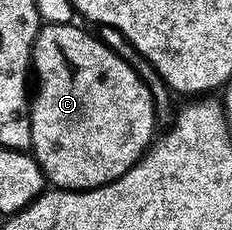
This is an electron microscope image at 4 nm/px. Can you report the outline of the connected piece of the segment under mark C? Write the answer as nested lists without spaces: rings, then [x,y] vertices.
[[[51,22],[40,25],[39,35],[35,38],[35,49],[31,52],[33,63],[33,74],[39,77],[39,87],[34,87],[31,98],[31,127],[33,128],[33,140],[31,141],[30,153],[34,154],[39,167],[43,169],[43,177],[52,187],[60,190],[92,190],[98,186],[109,184],[117,180],[129,168],[133,168],[135,163],[147,153],[156,137],[155,130],[155,98],[151,95],[151,90],[147,87],[147,82],[122,58],[119,54],[114,54],[105,43],[99,38],[94,38],[87,30],[82,30],[79,26],[74,26],[71,22]]]

